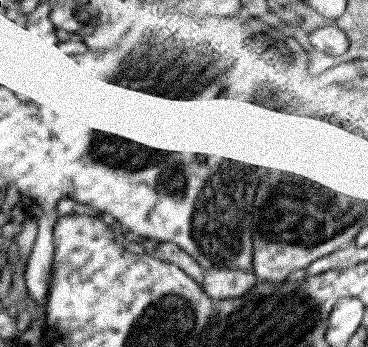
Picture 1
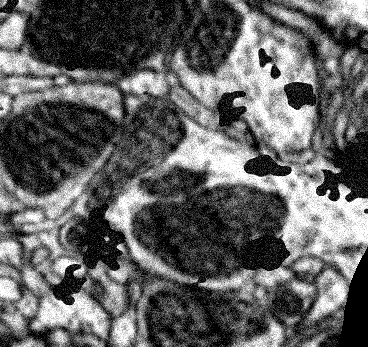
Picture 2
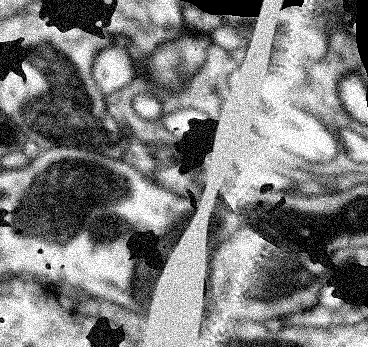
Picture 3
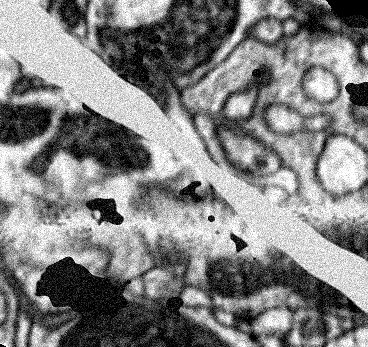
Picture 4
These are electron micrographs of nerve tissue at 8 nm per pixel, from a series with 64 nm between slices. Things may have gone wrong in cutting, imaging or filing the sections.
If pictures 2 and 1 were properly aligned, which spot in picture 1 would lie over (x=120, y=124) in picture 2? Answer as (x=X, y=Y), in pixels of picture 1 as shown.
(x=254, y=231)

